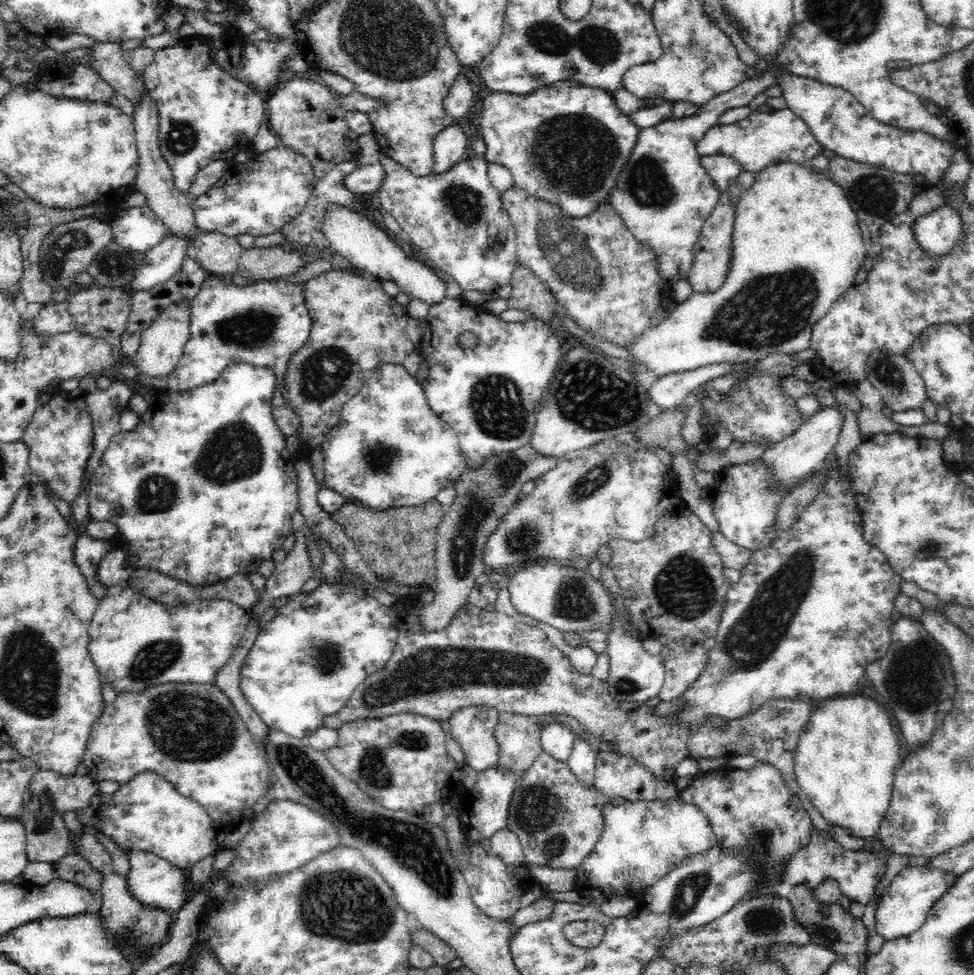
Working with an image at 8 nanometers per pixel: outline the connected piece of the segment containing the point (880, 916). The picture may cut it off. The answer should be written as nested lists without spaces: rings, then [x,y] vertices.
[[[911,866],[902,869],[886,886],[879,898],[875,913],[875,929],[885,940],[905,937],[918,930],[934,902],[940,900],[955,885],[957,876],[942,869],[932,867]]]

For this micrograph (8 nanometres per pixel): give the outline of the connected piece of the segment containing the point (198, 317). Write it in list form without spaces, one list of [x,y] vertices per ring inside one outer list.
[[[216,278],[205,280],[198,294],[190,300],[190,334],[176,368],[163,377],[148,377],[140,375],[136,365],[124,358],[118,370],[129,382],[141,378],[143,384],[176,392],[214,382],[226,366],[235,362],[268,367],[276,373],[277,390],[272,396],[272,415],[280,433],[287,438],[298,431],[300,415],[284,399],[284,376],[288,362],[306,344],[312,328],[312,317],[304,306],[304,285],[305,282],[291,283],[283,279],[256,281],[245,286]]]

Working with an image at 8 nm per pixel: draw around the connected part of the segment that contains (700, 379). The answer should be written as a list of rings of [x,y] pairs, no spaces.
[[[738,362],[714,363],[691,371],[670,373],[659,378],[648,389],[648,398],[652,402],[651,407],[656,405],[663,410],[672,410],[680,406],[686,396],[690,395],[698,386],[706,384],[708,380],[714,380],[724,374],[730,374],[736,370]]]

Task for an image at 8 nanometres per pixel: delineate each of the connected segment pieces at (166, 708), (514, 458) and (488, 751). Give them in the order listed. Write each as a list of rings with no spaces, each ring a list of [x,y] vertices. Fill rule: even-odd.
[[[170,682],[146,690],[123,692],[104,707],[92,725],[82,760],[95,781],[126,783],[136,774],[150,771],[163,776],[186,798],[196,801],[226,830],[244,818],[242,809],[254,806],[268,791],[270,766],[265,750],[259,747],[230,699],[214,684]]]
[[[532,445],[520,447],[519,449],[503,452],[500,454],[488,455],[485,461],[474,467],[466,467],[460,478],[453,484],[456,491],[454,502],[446,510],[440,524],[437,526],[437,545],[435,552],[436,580],[431,589],[435,592],[434,600],[422,606],[418,610],[420,625],[426,633],[444,629],[454,618],[456,612],[469,604],[470,591],[479,586],[484,575],[483,550],[488,537],[496,530],[502,516],[516,504],[517,499],[522,495],[522,486],[528,480],[536,480],[545,472],[548,472],[557,463],[557,458],[538,454]]]
[[[464,706],[448,718],[450,732],[462,747],[466,762],[473,772],[496,765],[500,753],[494,730],[498,710],[491,706]]]

